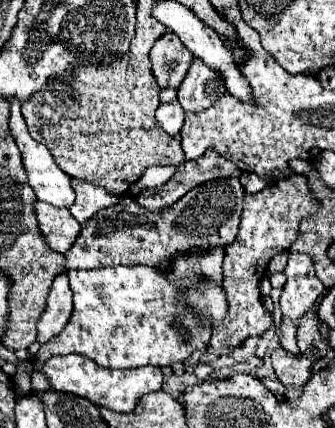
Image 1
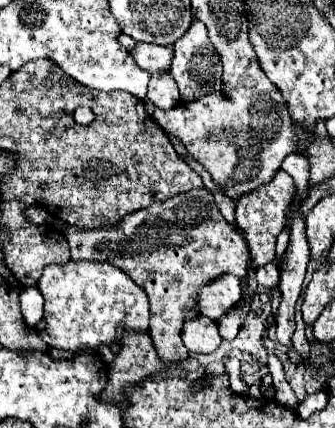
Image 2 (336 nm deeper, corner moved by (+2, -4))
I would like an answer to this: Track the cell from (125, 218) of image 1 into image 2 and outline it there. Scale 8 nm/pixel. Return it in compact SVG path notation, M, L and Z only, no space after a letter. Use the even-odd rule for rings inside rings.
M206 187L174 195L166 201L154 201L150 207L128 213L116 225L98 227L98 229L90 229L90 227L80 229L76 225L68 225L66 237L70 243L72 261L110 263L122 269L124 273L128 273L138 285L146 289L150 299L150 337L156 353L162 357L162 361L168 361L168 363L184 361L190 357L182 341L182 327L188 319L194 319L200 315L200 307L196 301L200 287L222 277L224 273L230 273L236 277L244 277L248 273L248 259L250 259L248 243L224 219L224 215L220 213L214 201L214 195Z

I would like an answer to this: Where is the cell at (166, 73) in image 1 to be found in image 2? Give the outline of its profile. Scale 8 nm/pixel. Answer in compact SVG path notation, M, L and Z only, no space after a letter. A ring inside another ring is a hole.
M138 43L136 49L130 51L134 55L134 61L148 71L150 75L162 75L166 71L170 71L170 63L172 63L172 47L160 47L160 45L152 45L152 43Z

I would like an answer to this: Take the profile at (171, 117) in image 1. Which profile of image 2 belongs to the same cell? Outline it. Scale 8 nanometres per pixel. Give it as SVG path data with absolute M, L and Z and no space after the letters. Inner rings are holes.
M164 73L164 77L152 77L148 85L148 95L146 99L154 103L158 109L172 109L180 105L180 93L176 83L172 81L170 73Z

